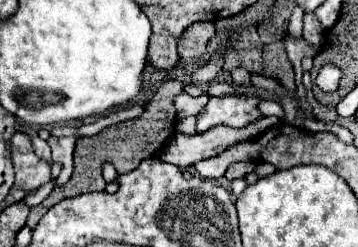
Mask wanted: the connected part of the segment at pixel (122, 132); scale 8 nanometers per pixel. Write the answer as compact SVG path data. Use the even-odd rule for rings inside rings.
M166 81L160 85L160 89L154 93L154 97L146 103L144 113L136 119L124 121L124 123L116 123L106 127L104 131L100 131L98 135L92 137L78 137L76 143L76 151L74 151L74 173L70 177L70 181L52 191L38 207L30 209L28 221L26 225L30 229L36 229L38 219L42 219L42 215L46 215L46 211L50 207L54 207L56 203L60 203L66 197L76 197L82 193L92 193L92 191L102 191L104 189L104 179L102 179L102 165L108 161L112 163L118 173L128 173L132 171L142 159L148 159L152 155L158 155L158 151L162 149L162 145L174 135L174 125L176 125L176 109L174 109L174 95L178 95L182 91L182 83L180 81Z

